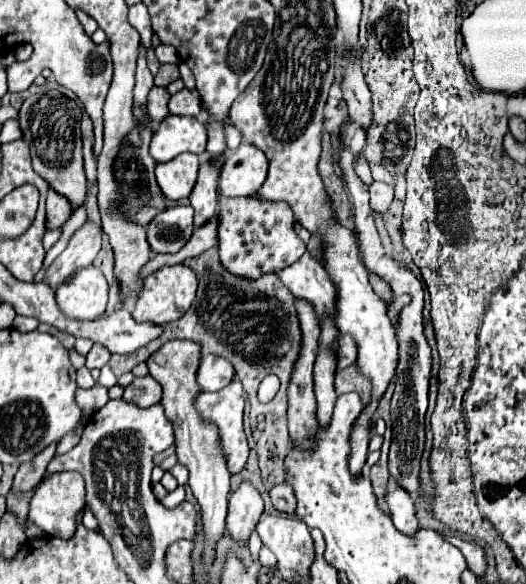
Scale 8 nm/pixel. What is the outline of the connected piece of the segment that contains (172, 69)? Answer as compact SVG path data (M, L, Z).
M164 63L164 65L160 65L160 69L158 69L156 77L154 77L154 85L162 85L162 87L166 87L166 85L172 83L176 77L178 77L178 65Z

